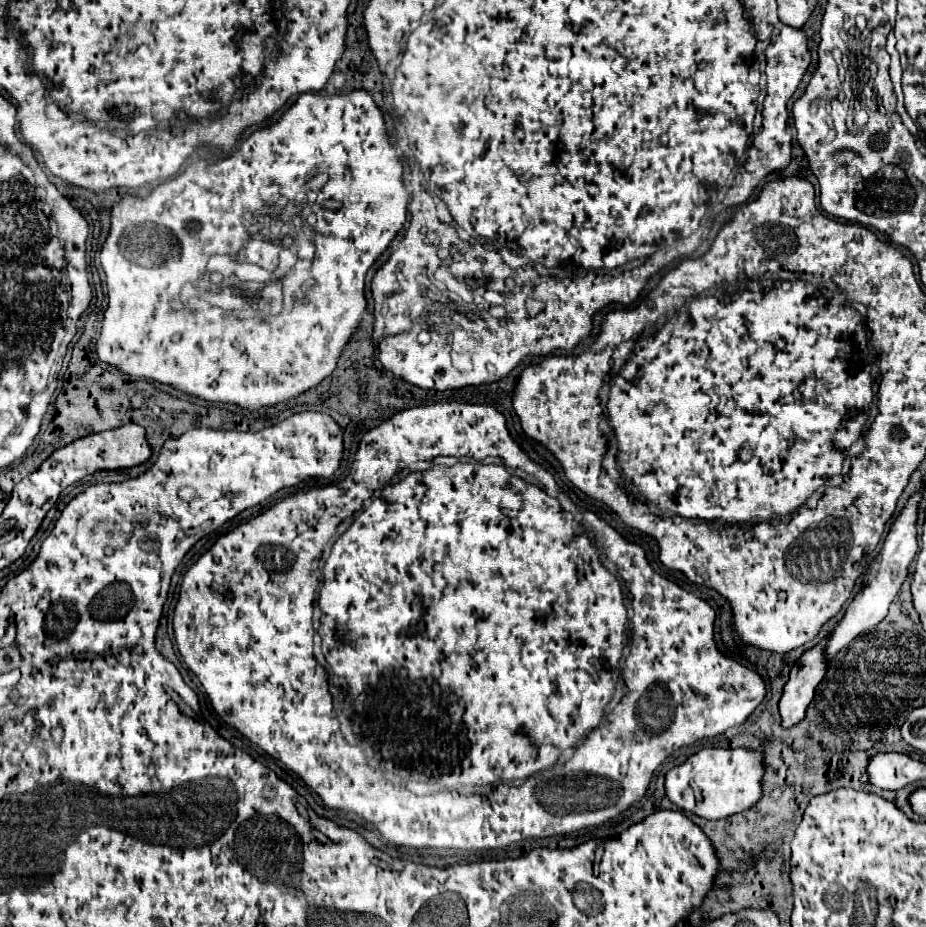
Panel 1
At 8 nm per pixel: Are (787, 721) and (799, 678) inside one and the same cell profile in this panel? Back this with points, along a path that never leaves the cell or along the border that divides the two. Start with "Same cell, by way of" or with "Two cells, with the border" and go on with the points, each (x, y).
Same cell, by way of (786, 711)

